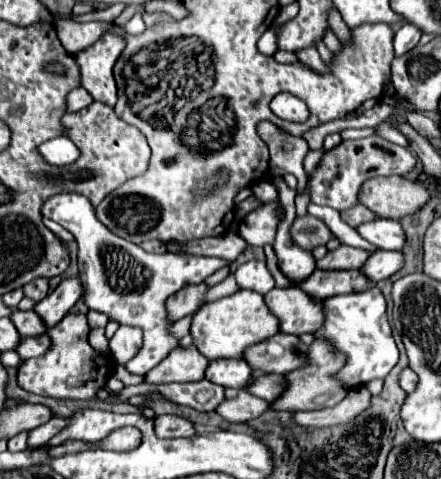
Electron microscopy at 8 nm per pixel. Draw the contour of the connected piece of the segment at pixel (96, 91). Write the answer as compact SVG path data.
M105 33L98 43L75 55L82 69L82 87L94 97L94 101L114 105L116 103L116 83L112 77L112 67L126 47L126 39L112 33Z

